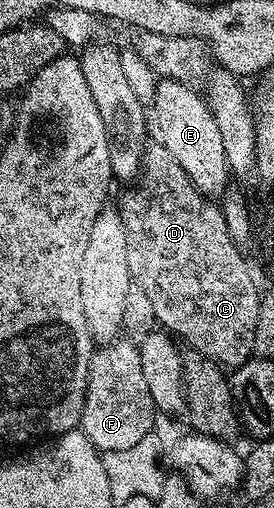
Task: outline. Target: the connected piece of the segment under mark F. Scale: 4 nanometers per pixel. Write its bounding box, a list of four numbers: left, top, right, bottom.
[80,342,158,453]

